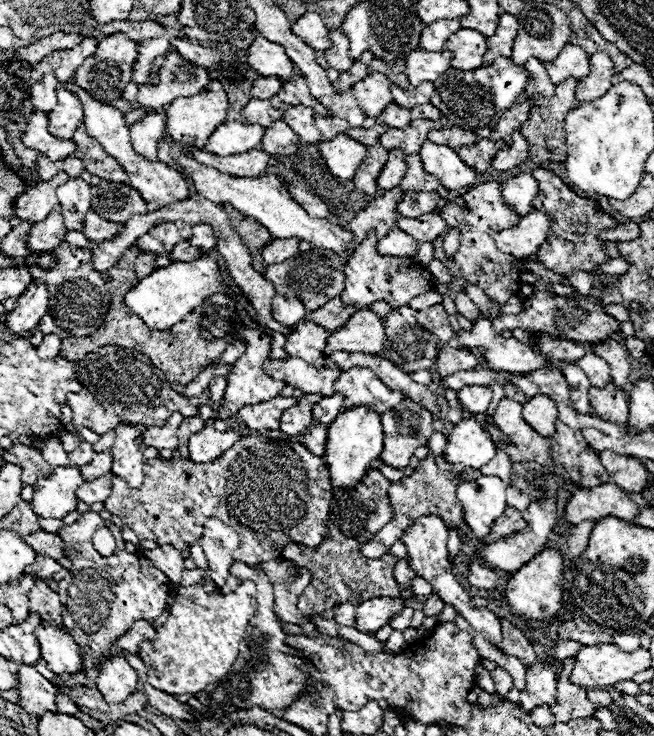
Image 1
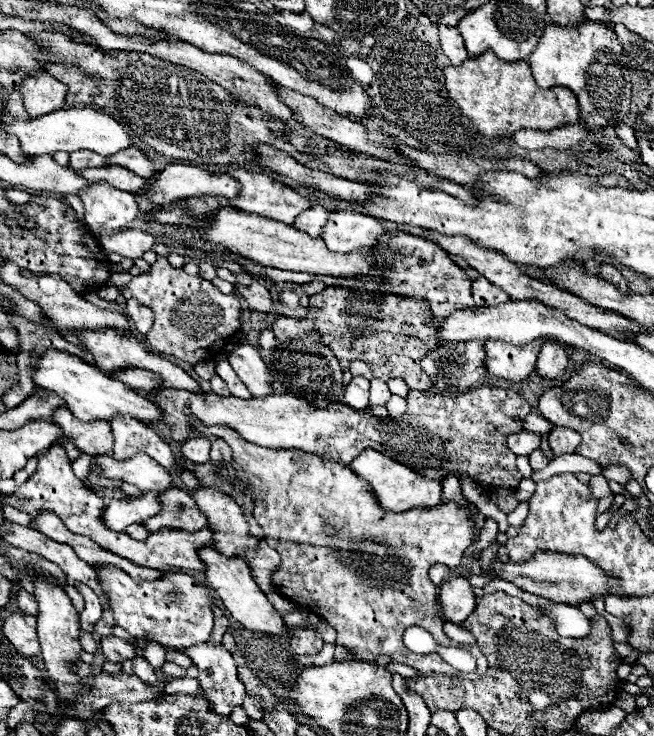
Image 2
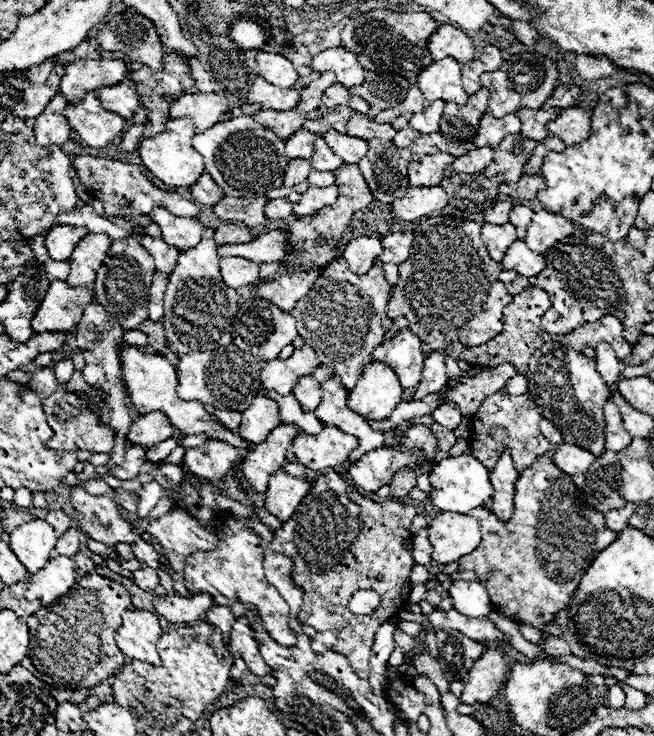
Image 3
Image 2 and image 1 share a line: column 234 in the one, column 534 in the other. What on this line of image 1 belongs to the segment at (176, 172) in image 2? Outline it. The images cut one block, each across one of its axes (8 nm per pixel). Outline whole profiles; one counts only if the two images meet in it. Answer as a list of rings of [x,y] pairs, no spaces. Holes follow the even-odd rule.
[[[518,174],[502,182],[502,200],[520,216],[532,212],[532,200],[538,194],[538,184],[530,174]]]

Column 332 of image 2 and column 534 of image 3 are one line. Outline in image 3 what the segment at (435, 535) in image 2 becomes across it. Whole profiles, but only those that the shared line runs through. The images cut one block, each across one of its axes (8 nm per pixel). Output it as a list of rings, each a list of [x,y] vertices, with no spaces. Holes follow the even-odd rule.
[[[546,454],[536,458],[518,478],[514,506],[514,516],[508,522],[500,522],[488,508],[468,512],[480,522],[482,542],[472,554],[460,558],[460,570],[476,572],[496,612],[542,630],[546,622],[554,620],[556,612],[568,606],[586,568],[618,534],[604,526],[604,514],[580,506],[572,476],[558,470]],[[528,540],[532,540],[534,546]]]

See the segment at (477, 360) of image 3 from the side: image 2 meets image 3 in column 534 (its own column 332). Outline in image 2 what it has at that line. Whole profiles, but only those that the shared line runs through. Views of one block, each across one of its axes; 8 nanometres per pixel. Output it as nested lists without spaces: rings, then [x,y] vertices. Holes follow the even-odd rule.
[[[328,286],[320,294],[310,296],[308,312],[304,318],[278,316],[272,322],[272,330],[282,344],[288,344],[292,338],[298,338],[316,328],[322,336],[322,342],[334,350],[344,370],[354,358],[358,358],[366,362],[374,376],[384,382],[402,378],[412,390],[430,390],[432,382],[428,374],[422,372],[420,360],[424,354],[440,346],[436,338],[438,328],[434,328],[432,322],[434,318],[430,318],[430,306],[424,300]]]

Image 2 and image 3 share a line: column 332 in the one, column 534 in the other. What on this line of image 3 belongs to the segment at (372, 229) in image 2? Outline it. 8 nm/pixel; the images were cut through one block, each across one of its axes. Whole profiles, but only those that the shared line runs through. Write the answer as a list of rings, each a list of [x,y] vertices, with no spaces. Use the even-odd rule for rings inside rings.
[[[538,210],[532,216],[532,222],[528,226],[524,242],[530,250],[546,252],[550,246],[554,246],[556,242],[572,236],[574,232],[576,232],[574,224],[568,222],[564,216],[550,214],[546,210]]]

